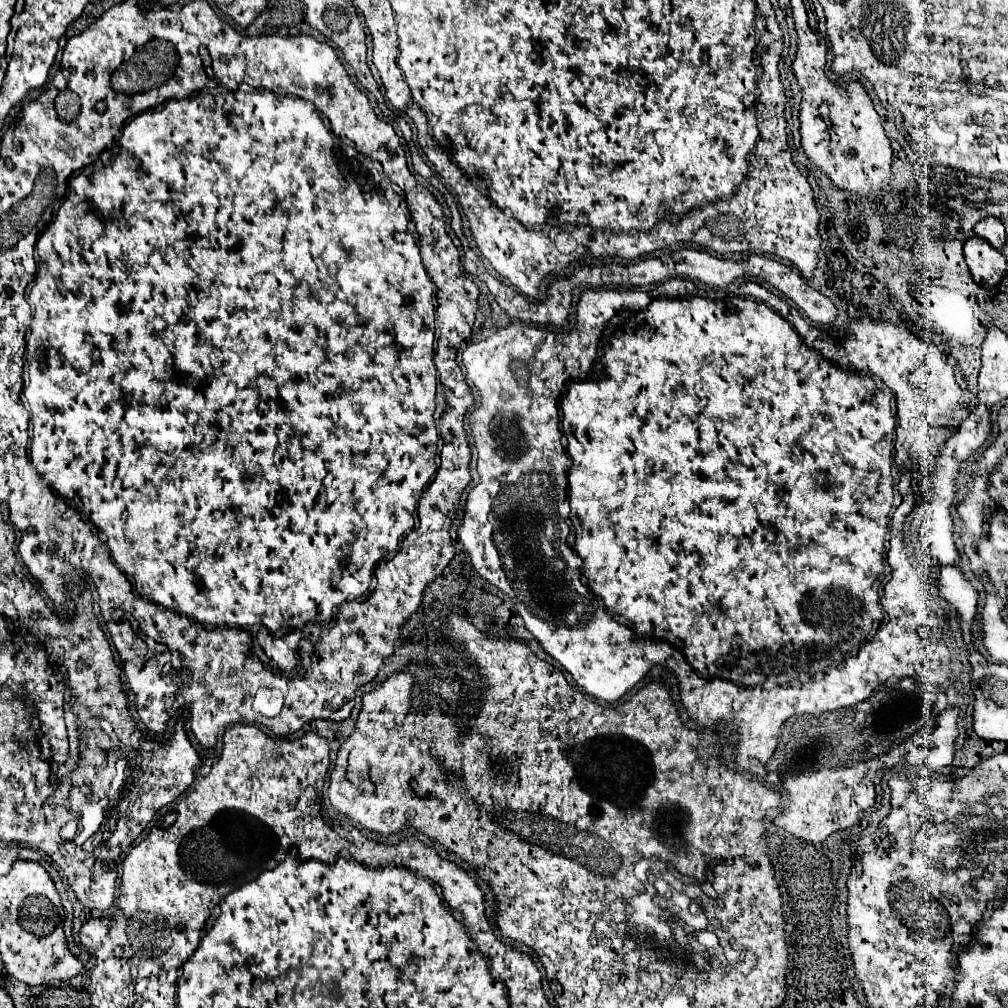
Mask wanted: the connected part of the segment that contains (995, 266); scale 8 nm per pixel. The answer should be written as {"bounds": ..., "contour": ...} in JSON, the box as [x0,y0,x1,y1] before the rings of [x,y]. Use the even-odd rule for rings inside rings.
{"bounds":[964,236,1006,288],"contour":[[[972,236],[964,242],[964,260],[974,282],[982,288],[996,286],[1006,272],[1004,254],[996,248],[990,248],[990,244],[986,244],[986,240],[980,236]]]}

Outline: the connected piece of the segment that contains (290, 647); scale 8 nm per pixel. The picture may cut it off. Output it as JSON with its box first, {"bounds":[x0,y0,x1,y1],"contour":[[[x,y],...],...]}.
{"bounds":[258,630,300,670],"contour":[[[258,630],[258,644],[264,648],[268,658],[272,658],[280,670],[290,670],[298,662],[298,642],[300,642],[300,632],[290,632],[284,638],[272,636],[268,630]]]}

